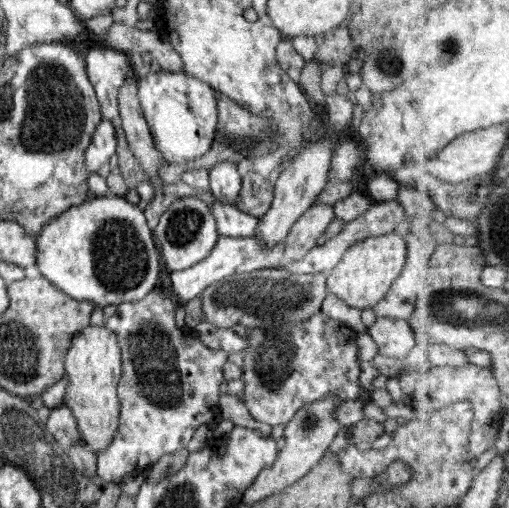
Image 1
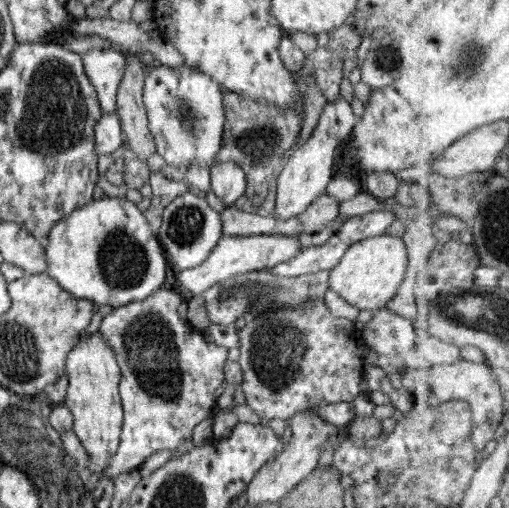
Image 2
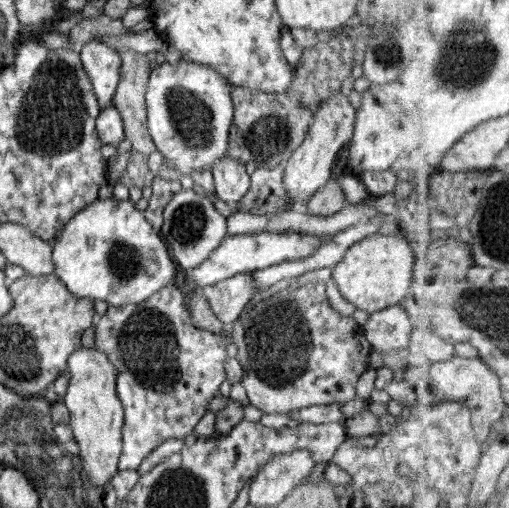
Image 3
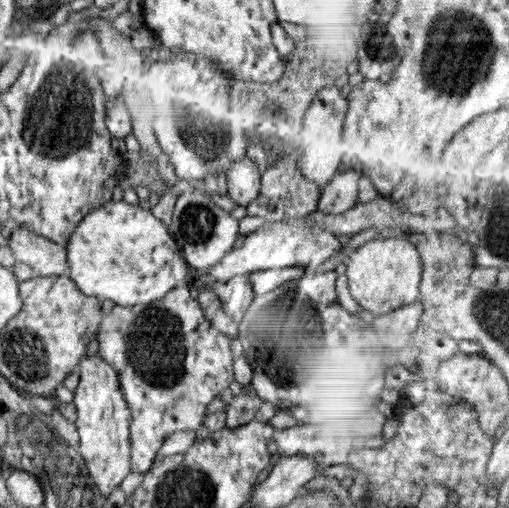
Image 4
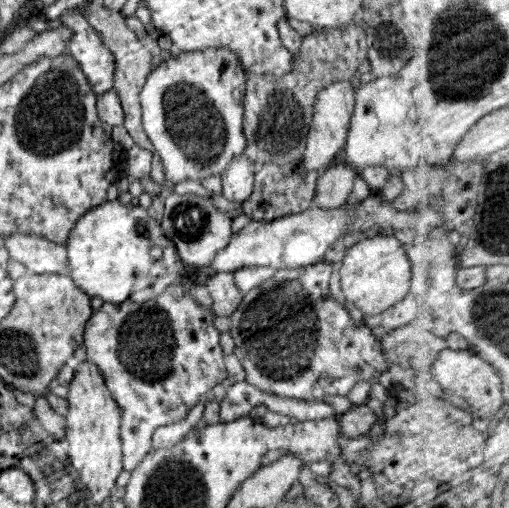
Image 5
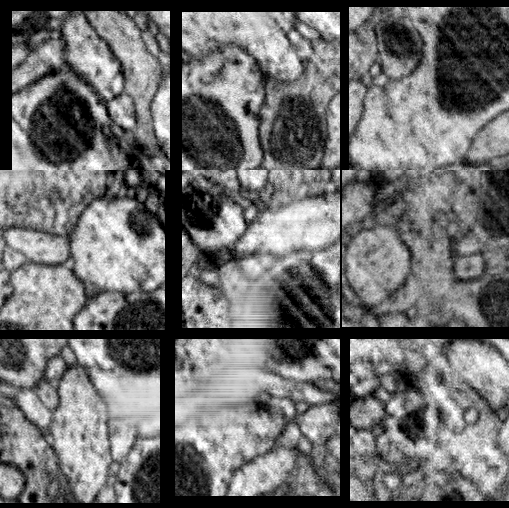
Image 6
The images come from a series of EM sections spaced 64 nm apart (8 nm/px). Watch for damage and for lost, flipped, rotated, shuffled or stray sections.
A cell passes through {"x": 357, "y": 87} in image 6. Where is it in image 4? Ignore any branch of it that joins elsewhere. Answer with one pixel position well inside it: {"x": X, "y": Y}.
{"x": 323, "y": 126}

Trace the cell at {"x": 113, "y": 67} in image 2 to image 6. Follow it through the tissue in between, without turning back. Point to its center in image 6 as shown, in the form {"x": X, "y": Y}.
{"x": 86, "y": 52}

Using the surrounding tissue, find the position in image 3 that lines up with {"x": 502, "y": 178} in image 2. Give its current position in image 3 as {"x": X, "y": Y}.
{"x": 502, "y": 178}

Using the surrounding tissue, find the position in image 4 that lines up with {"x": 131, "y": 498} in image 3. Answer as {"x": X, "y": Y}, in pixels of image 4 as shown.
{"x": 139, "y": 500}

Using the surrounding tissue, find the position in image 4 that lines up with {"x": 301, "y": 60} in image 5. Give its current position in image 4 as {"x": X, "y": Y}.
{"x": 293, "y": 59}

